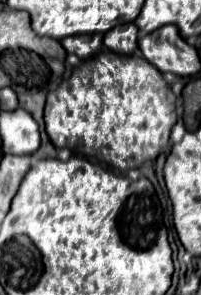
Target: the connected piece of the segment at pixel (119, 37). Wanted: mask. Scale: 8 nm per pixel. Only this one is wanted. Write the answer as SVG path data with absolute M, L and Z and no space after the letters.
M125 23L125 25L117 25L109 33L105 33L105 47L109 47L115 53L121 53L121 55L131 55L137 49L137 39L139 39L137 25Z

